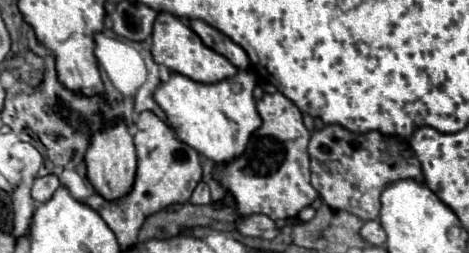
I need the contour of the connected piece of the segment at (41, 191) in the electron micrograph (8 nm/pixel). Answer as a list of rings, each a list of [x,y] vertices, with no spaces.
[[[44,175],[44,177],[36,177],[34,185],[32,185],[32,197],[38,203],[44,203],[46,199],[50,199],[50,195],[58,189],[60,181],[56,175]]]

